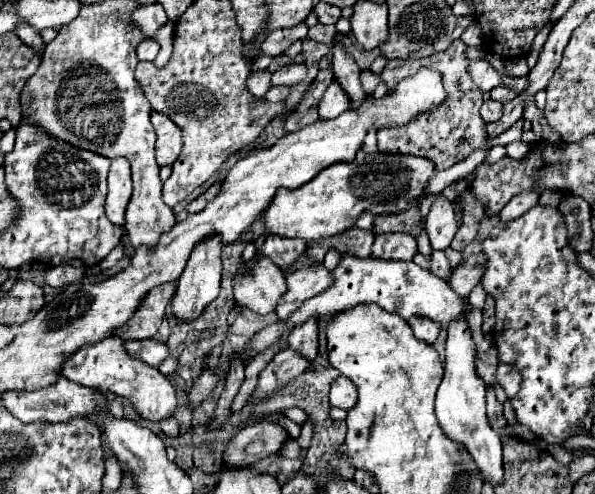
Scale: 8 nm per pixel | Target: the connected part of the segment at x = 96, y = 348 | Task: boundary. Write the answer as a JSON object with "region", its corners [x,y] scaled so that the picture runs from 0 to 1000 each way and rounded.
{"region":[[[198,680],[175,684],[171,692],[141,700],[138,709],[128,709],[124,717],[118,717],[118,725],[104,733],[104,757],[138,781],[151,781],[171,794],[192,794],[198,802],[218,806],[232,838],[245,850],[266,854],[272,846],[289,842],[296,826],[296,789],[286,777],[286,769],[276,757],[269,757],[262,745],[245,741],[232,725],[222,725],[218,717],[212,717],[208,688]]]}

